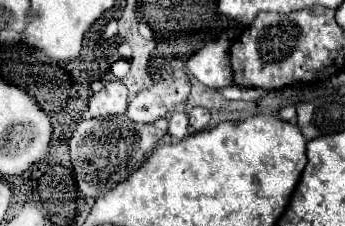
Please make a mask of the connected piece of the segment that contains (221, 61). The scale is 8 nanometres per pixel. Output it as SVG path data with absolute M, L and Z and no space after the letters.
M235 28L223 34L219 40L209 42L187 60L189 72L209 88L233 86L233 70L229 66L229 40L233 38Z

